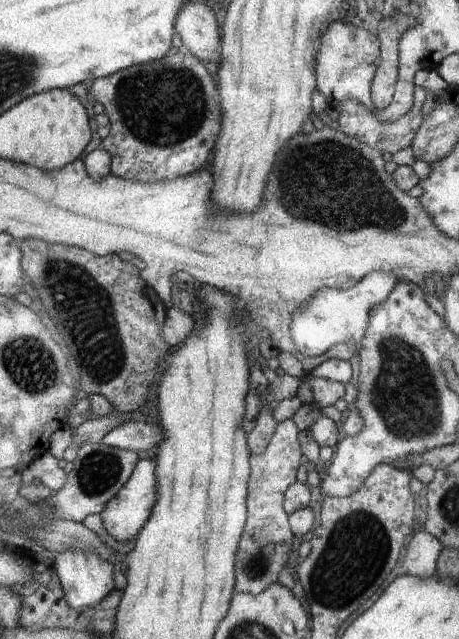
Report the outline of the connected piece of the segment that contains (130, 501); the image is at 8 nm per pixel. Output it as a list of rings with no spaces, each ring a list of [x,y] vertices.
[[[140,459],[128,482],[118,490],[118,494],[106,506],[104,512],[100,514],[104,529],[115,542],[125,543],[133,539],[136,540],[138,533],[142,530],[142,525],[150,518],[152,506],[156,504],[156,476],[154,476],[154,460]]]

